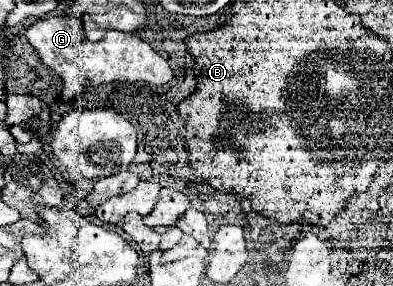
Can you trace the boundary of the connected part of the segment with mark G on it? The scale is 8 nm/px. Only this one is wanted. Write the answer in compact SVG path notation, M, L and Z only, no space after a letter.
M53 16L37 20L29 28L29 44L39 52L41 60L57 72L65 84L79 86L99 86L107 82L155 82L167 84L173 78L169 62L155 52L145 40L137 34L107 32L99 42L89 42L83 36L83 24L77 16Z

